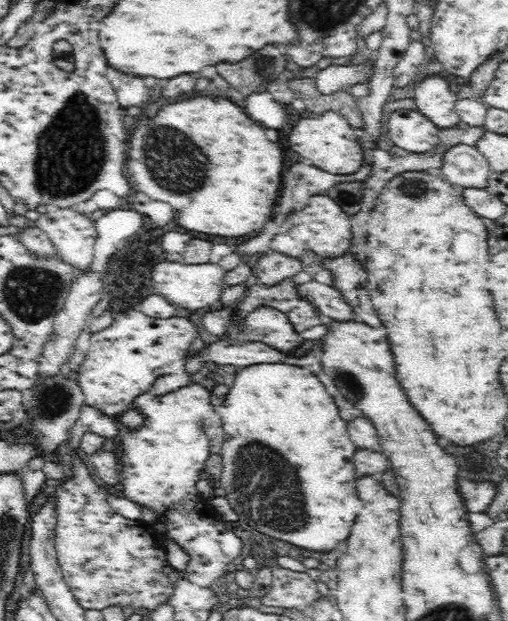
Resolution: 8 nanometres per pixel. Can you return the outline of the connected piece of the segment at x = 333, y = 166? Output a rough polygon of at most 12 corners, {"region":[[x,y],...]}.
{"region":[[333,111],[299,118],[289,146],[331,174],[361,166],[353,127]]}

